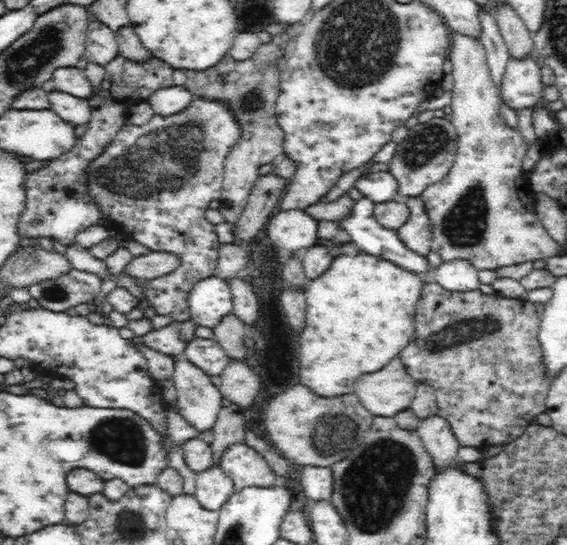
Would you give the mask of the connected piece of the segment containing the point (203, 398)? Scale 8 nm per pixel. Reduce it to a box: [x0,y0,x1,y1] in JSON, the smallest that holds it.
[172,357,223,431]

